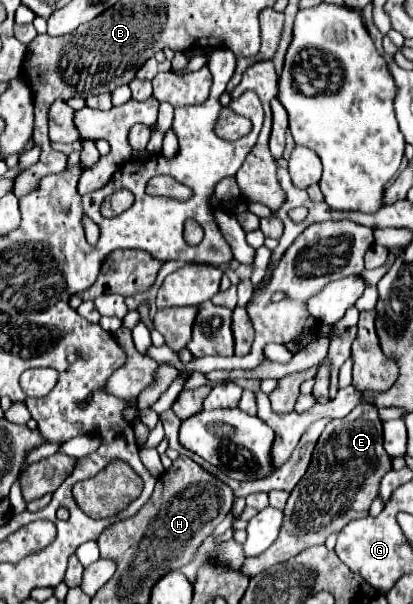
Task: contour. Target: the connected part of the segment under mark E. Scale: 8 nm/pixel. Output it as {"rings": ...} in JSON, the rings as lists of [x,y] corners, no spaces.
{"rings":[[[361,404],[351,414],[341,420],[333,420],[321,434],[313,460],[305,476],[299,480],[285,504],[283,532],[273,546],[269,546],[261,556],[247,558],[243,564],[243,574],[249,578],[271,568],[273,564],[287,562],[299,552],[325,544],[327,536],[339,532],[353,520],[365,518],[369,506],[377,496],[379,480],[391,470],[391,458],[383,450],[383,432],[377,408],[373,404]]]}

